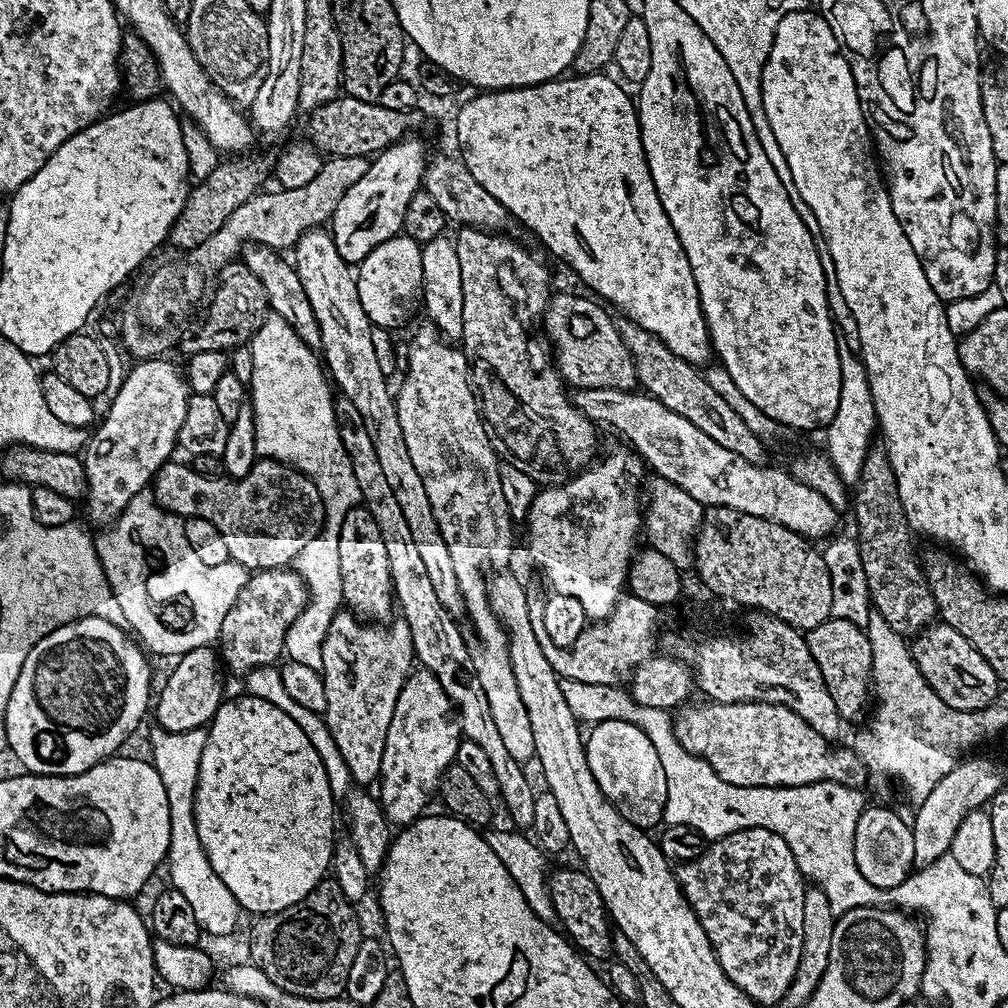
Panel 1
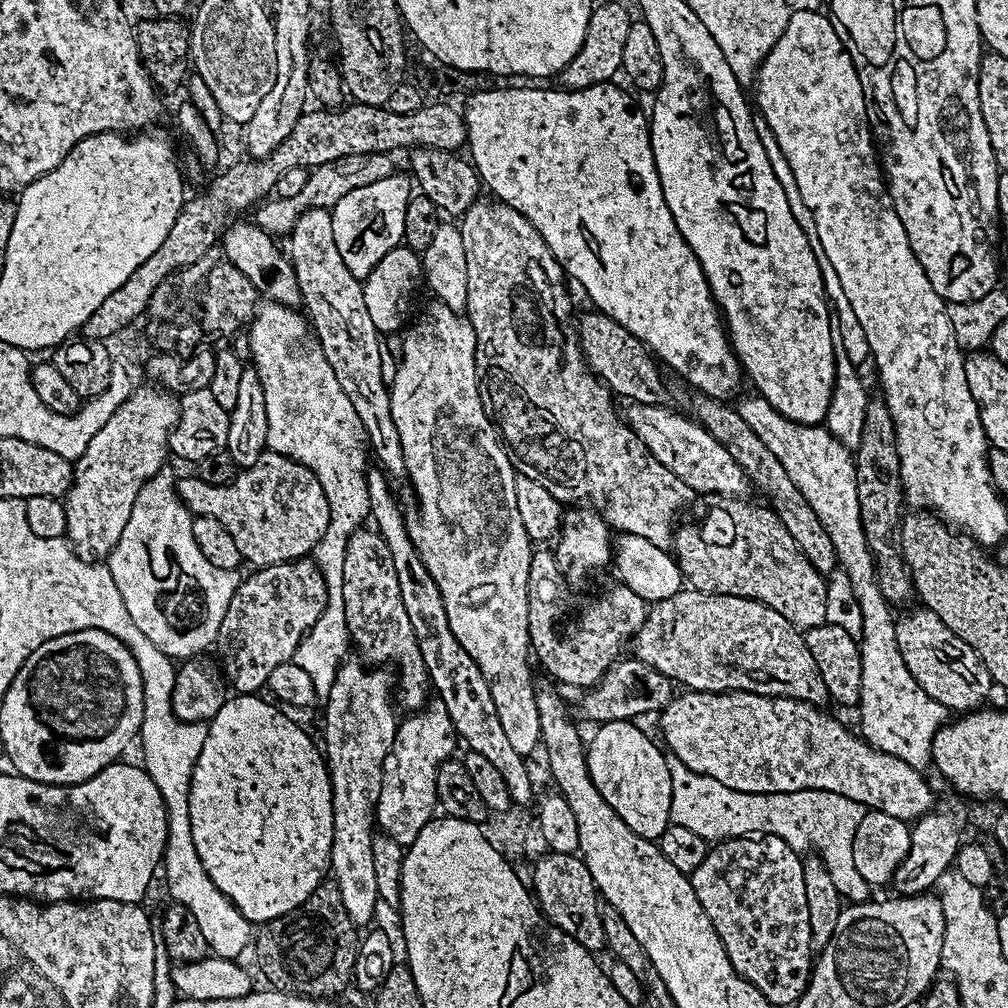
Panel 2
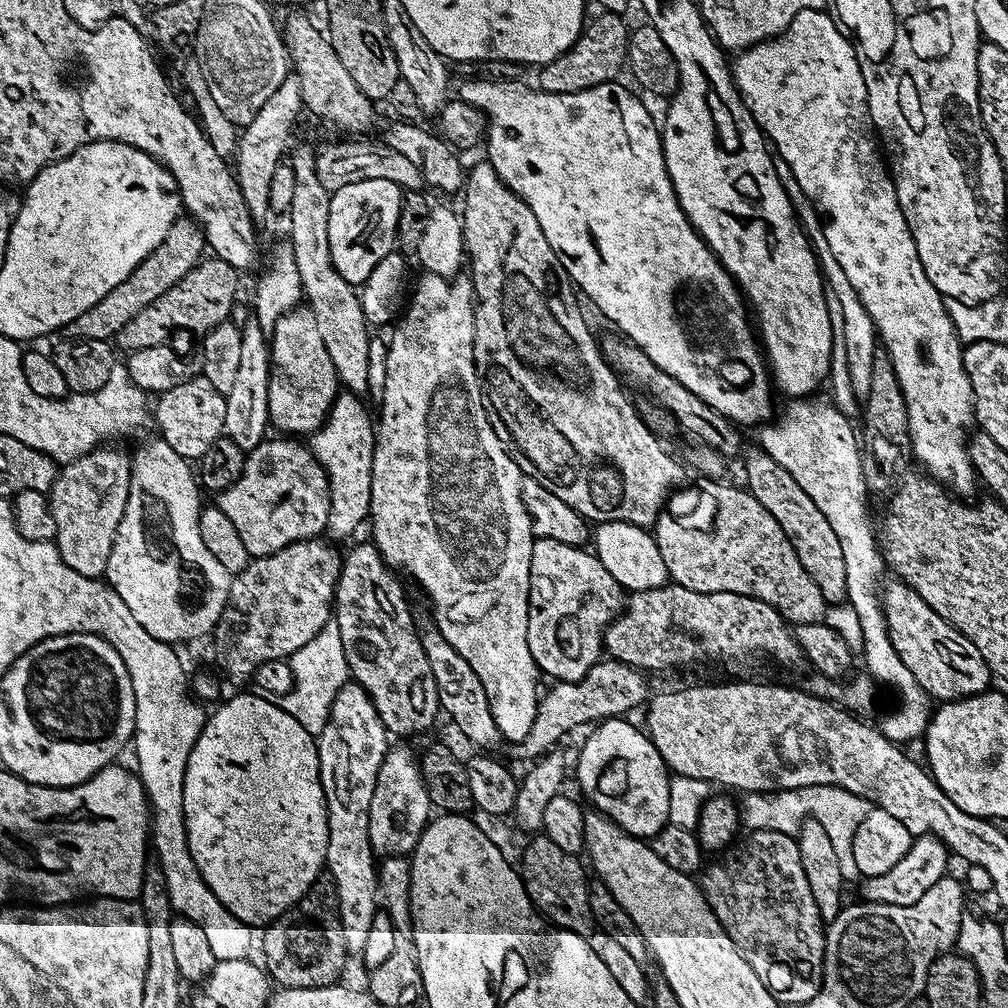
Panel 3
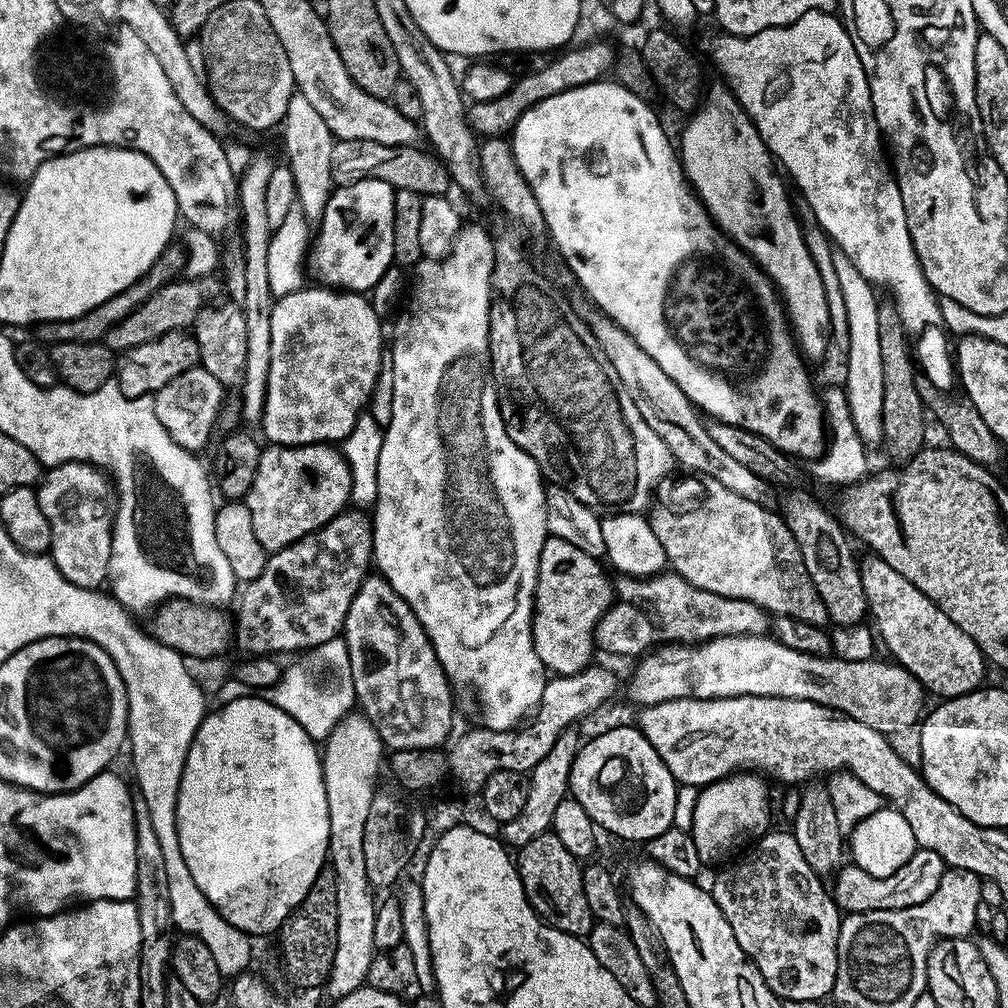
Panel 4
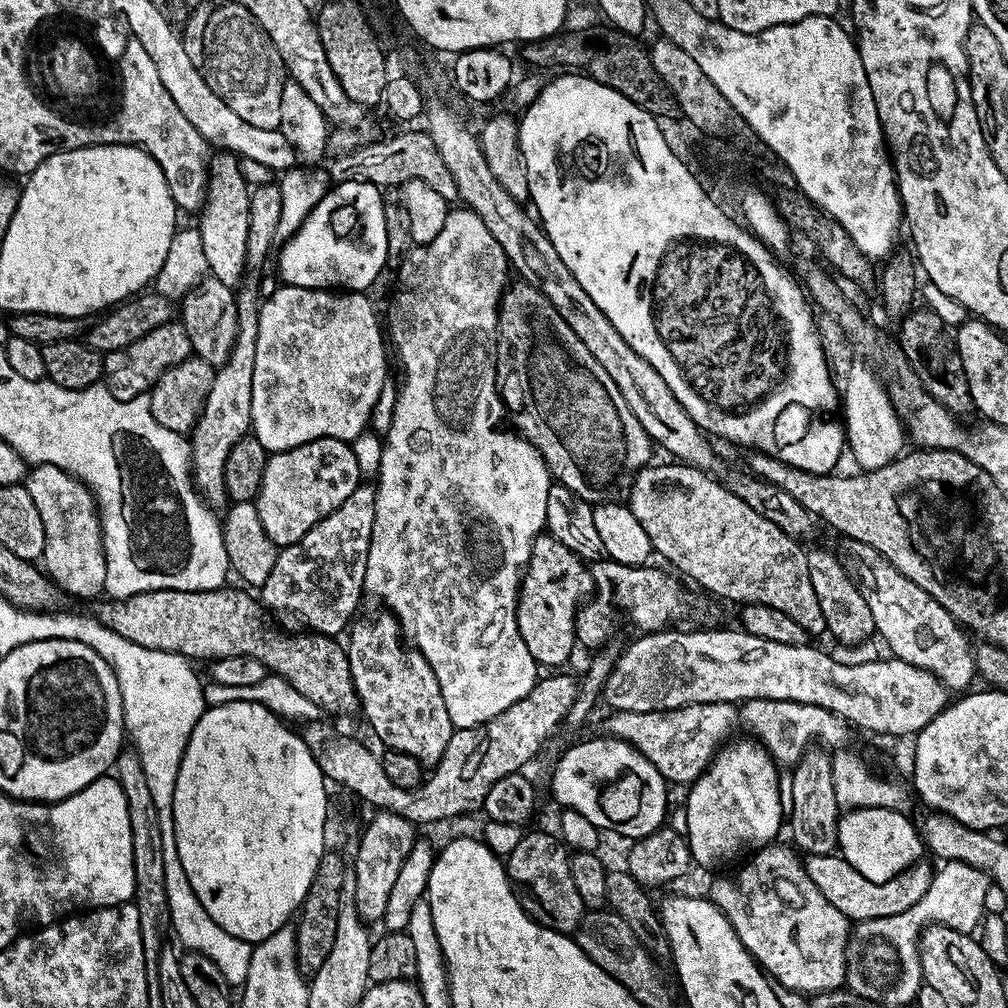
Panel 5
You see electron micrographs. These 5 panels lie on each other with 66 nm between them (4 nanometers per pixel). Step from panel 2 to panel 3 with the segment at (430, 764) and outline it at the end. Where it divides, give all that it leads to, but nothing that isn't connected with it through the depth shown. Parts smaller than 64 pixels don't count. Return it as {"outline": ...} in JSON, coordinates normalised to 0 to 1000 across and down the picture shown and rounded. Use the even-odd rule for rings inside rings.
{"outline":[[[397,736],[394,740],[386,741],[381,750],[379,760],[375,764],[375,776],[371,776],[371,792],[367,792],[367,839],[374,850],[405,849],[413,842],[419,831],[422,821],[427,816],[427,811],[431,806],[429,793],[425,791],[425,785],[421,779],[421,773],[417,767],[417,756],[414,747],[404,742],[404,737]]]}

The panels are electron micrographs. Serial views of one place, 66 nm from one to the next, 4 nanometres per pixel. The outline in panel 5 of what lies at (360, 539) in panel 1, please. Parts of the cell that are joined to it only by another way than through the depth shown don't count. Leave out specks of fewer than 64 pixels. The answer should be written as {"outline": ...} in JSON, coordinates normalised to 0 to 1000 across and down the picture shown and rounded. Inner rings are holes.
{"outline":[[[378,605],[374,611],[356,615],[348,620],[344,628],[345,635],[343,634],[343,646],[349,675],[353,681],[356,703],[359,706],[361,704],[361,710],[365,713],[370,728],[382,738],[382,743],[402,746],[415,752],[422,760],[432,760],[442,748],[442,740],[446,740],[450,723],[442,692],[438,692],[438,685],[435,681],[435,673],[431,673],[427,657],[423,657],[423,653],[415,644],[403,638],[397,625],[397,616],[388,607]]]}

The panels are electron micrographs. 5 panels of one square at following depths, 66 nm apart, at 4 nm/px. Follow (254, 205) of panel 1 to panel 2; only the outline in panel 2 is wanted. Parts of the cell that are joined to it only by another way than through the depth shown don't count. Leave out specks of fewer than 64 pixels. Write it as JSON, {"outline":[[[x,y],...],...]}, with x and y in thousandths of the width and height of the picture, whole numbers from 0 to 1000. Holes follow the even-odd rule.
{"outline":[[[363,151],[361,153],[347,153],[329,161],[317,163],[306,172],[306,180],[298,191],[292,194],[271,195],[257,201],[253,207],[252,219],[262,229],[271,234],[284,234],[290,229],[291,222],[305,206],[328,207],[347,188],[355,185],[363,185],[390,172],[390,156],[383,151]]]}

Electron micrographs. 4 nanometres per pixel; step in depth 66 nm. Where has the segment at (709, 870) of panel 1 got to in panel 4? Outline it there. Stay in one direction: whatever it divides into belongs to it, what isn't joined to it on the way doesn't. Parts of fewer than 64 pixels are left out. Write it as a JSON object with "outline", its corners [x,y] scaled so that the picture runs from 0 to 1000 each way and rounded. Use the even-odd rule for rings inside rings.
{"outline":[[[763,823],[747,837],[750,838],[731,857],[716,862],[711,867],[710,874],[704,877],[708,895],[712,895],[712,903],[716,903],[720,915],[724,915],[724,923],[728,923],[728,931],[732,931],[732,938],[736,938],[736,942],[742,947],[747,958],[754,963],[760,978],[764,978],[768,987],[779,994],[785,994],[785,992],[813,992],[816,988],[818,990],[824,989],[831,960],[831,923],[835,912],[834,902],[830,901],[828,892],[822,887],[818,877],[816,879],[813,875],[814,870],[806,862],[804,855],[800,855],[800,851],[796,851],[796,843],[792,843],[792,835],[786,830],[785,824],[769,825],[769,823]]]}

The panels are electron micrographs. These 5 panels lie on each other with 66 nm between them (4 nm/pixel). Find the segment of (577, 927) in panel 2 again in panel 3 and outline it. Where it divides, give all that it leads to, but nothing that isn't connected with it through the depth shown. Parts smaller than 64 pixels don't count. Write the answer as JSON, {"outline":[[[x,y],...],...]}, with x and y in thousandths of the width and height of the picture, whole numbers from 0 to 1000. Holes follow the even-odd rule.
{"outline":[[[532,827],[521,839],[518,872],[529,899],[545,918],[583,931],[591,916],[585,907],[585,873],[579,870],[579,861],[574,855],[572,850],[559,844],[544,829]]]}

